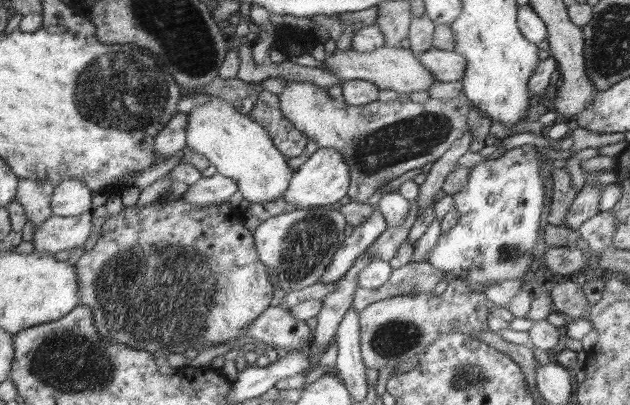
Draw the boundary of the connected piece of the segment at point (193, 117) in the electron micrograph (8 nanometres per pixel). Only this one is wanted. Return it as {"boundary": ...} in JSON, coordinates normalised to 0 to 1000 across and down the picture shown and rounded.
{"boundary":[[[335,240],[337,249],[308,264],[297,281],[295,346],[297,363],[305,373],[322,383],[337,410],[344,417],[344,427],[356,440],[368,440],[378,449],[378,472],[397,501],[419,501],[443,486],[451,486],[462,457],[463,440],[468,437],[468,422],[459,412],[456,388],[437,363],[430,346],[429,326],[424,323],[406,296],[400,296],[394,284],[384,284],[371,269],[368,252],[351,244],[349,240]]]}

